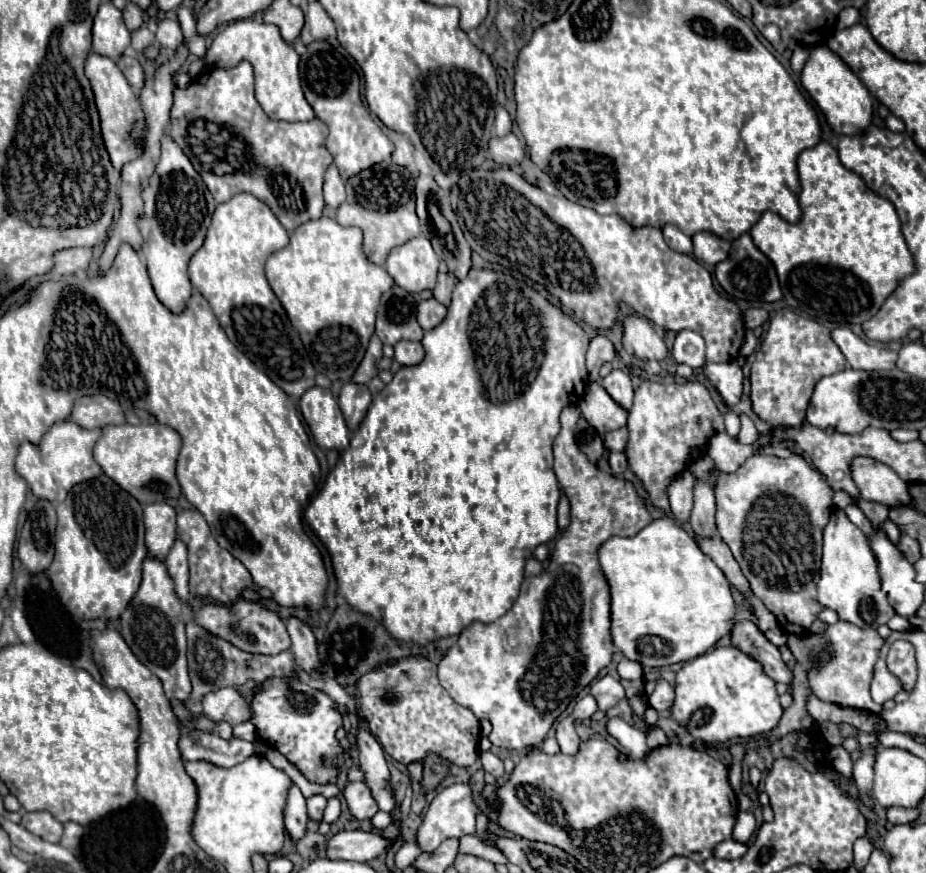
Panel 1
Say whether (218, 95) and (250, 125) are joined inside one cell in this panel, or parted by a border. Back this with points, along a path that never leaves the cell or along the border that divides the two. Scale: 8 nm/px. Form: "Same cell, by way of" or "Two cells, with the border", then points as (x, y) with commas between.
Same cell, by way of (227, 112)

